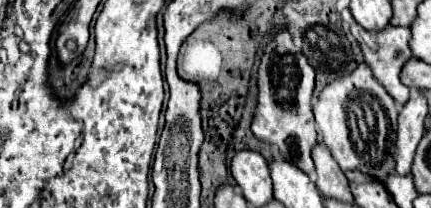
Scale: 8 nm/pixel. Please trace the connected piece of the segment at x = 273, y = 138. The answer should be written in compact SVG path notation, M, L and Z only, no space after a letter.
M277 29L275 41L265 47L265 55L259 65L259 103L257 113L251 123L251 131L257 139L279 147L279 153L301 171L315 171L311 149L317 143L315 117L311 111L311 97L315 89L315 69L307 63L301 51L293 45L287 29Z

